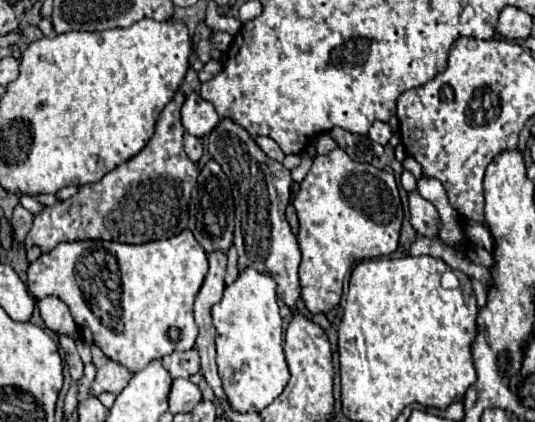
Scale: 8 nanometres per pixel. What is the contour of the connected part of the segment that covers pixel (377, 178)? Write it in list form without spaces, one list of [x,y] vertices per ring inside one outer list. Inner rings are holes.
[[[341,148],[313,160],[293,206],[299,218],[297,240],[303,254],[299,266],[301,298],[313,314],[329,312],[339,304],[343,278],[357,262],[397,250],[403,206],[393,172],[353,162]]]

